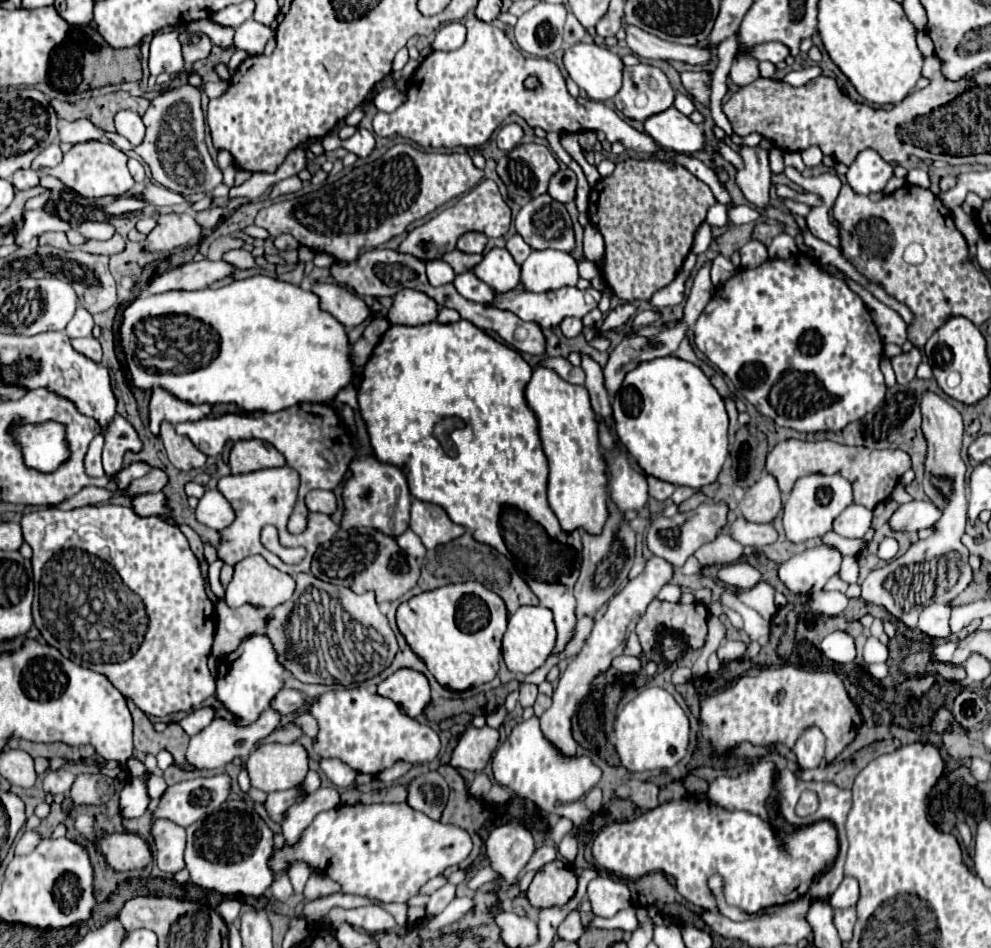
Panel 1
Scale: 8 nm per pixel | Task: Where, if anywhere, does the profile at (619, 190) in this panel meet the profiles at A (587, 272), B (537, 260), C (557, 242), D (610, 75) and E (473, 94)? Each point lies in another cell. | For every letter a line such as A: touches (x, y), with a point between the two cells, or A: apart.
A: touches (597, 270)
B: apart
C: apart
D: apart
E: touches (692, 174)

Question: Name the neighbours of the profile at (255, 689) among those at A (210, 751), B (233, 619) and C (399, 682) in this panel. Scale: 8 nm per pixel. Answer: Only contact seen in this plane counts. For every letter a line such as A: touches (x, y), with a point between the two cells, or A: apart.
A: touches (250, 723)
B: touches (239, 642)
C: apart

